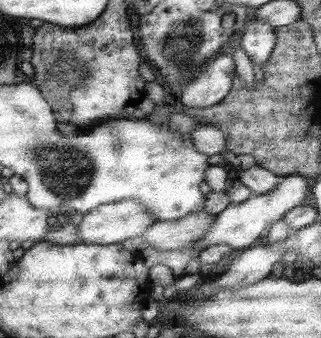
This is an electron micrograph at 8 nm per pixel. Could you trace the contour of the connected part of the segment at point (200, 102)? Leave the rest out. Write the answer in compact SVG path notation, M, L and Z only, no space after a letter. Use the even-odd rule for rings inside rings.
M235 55L217 57L207 73L189 81L181 95L181 103L187 109L207 109L223 103L233 89L233 79L237 73Z

